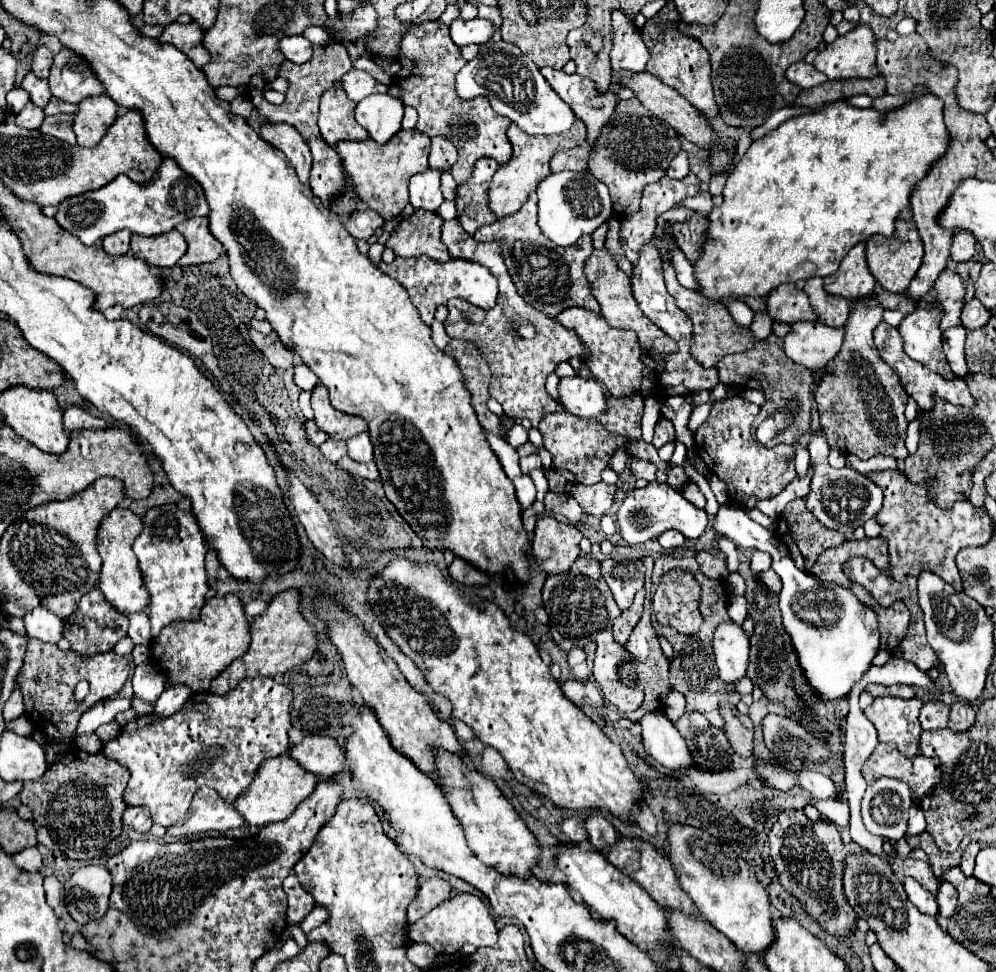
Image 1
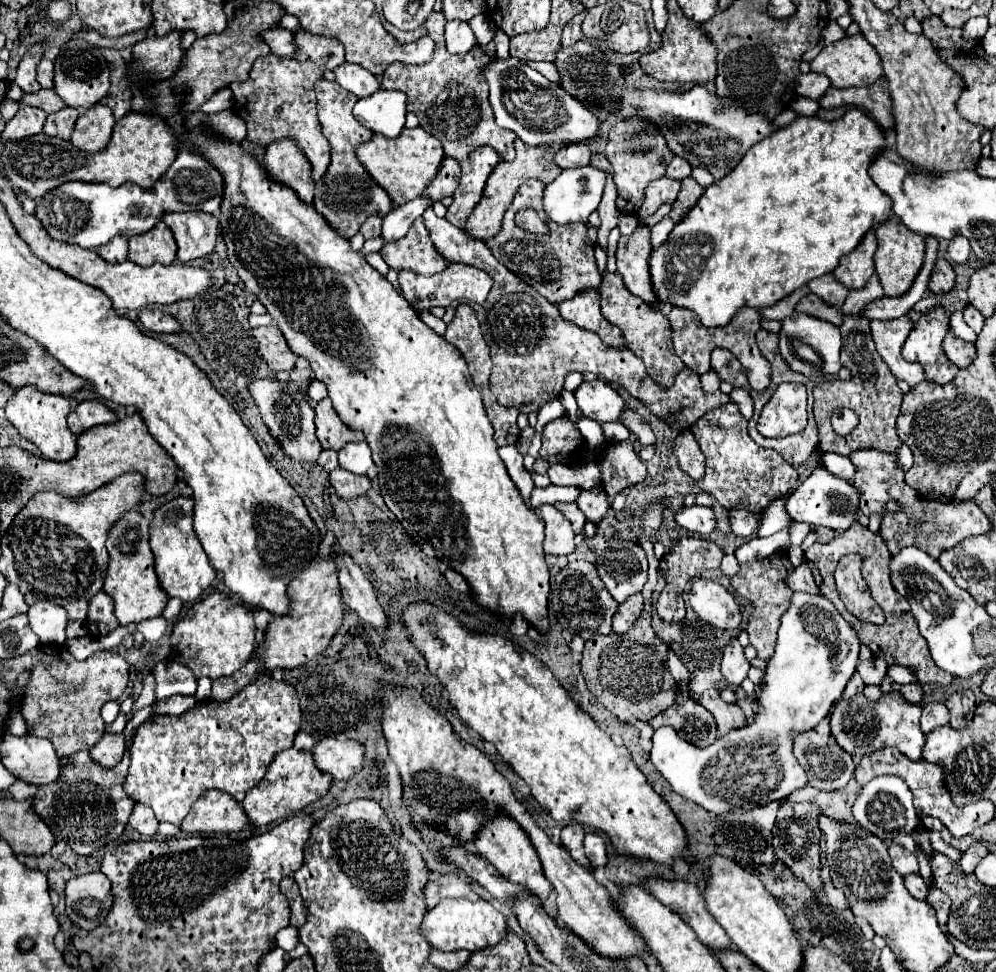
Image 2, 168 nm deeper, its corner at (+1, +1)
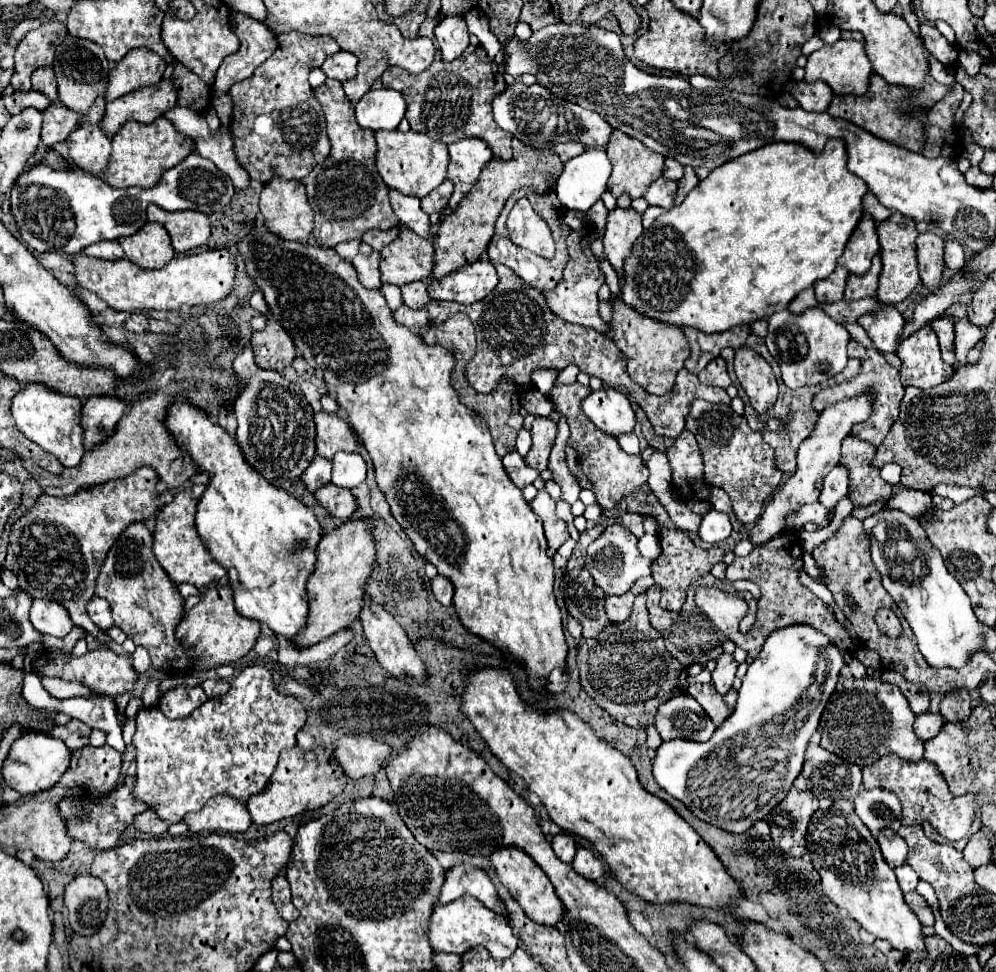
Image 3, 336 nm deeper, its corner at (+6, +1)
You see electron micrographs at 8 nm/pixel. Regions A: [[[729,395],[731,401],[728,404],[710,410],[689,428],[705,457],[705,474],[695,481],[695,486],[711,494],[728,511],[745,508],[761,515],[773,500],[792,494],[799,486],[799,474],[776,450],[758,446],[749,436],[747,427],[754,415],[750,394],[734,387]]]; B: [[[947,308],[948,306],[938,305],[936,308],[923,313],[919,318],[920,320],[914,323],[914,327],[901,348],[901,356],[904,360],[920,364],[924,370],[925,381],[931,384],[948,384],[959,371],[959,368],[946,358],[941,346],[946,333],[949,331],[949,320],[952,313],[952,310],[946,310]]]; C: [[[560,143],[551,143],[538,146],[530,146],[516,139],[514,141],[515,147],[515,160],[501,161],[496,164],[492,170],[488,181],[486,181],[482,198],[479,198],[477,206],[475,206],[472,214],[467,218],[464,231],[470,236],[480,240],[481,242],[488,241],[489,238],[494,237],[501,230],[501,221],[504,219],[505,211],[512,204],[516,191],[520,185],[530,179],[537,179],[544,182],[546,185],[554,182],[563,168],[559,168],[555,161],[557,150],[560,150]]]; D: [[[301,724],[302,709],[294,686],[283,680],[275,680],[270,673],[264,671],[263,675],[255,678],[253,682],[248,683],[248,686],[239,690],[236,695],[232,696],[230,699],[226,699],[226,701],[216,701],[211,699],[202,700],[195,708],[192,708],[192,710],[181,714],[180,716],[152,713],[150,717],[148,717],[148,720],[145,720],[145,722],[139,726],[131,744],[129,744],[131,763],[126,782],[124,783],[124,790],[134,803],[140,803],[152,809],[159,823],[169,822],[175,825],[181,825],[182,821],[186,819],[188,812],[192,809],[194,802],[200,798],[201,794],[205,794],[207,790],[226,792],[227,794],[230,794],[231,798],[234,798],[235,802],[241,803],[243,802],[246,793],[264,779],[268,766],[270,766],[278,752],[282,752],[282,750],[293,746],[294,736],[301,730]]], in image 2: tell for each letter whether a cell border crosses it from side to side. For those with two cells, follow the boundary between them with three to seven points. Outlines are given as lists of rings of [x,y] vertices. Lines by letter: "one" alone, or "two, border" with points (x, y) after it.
A: two, border (731, 401), (739, 411), (749, 420)
B: one
C: one
D: one

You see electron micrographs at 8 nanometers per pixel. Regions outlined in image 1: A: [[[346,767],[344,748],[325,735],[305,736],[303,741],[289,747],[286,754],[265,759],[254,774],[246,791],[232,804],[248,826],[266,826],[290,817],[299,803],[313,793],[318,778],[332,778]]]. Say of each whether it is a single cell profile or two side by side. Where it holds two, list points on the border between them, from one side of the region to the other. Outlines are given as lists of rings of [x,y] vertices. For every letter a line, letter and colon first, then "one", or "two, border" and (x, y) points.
A: two, border (286, 754), (301, 767), (317, 778)

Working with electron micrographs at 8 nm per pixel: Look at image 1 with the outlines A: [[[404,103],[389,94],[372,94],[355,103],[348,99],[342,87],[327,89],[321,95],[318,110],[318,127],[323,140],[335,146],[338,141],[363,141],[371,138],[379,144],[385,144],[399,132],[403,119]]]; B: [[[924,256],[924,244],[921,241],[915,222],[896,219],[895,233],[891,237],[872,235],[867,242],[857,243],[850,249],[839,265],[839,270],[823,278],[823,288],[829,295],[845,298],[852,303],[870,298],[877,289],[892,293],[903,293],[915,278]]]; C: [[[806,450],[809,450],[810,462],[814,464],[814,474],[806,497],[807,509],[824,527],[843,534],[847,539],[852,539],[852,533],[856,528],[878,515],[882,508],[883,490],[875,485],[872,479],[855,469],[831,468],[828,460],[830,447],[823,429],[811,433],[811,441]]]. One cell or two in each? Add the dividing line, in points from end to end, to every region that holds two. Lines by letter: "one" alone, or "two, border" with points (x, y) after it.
A: two, border (356, 103), (353, 109), (353, 116), (368, 132), (370, 137)
B: two, border (865, 242), (864, 256), (868, 271), (875, 279), (879, 288)
C: one

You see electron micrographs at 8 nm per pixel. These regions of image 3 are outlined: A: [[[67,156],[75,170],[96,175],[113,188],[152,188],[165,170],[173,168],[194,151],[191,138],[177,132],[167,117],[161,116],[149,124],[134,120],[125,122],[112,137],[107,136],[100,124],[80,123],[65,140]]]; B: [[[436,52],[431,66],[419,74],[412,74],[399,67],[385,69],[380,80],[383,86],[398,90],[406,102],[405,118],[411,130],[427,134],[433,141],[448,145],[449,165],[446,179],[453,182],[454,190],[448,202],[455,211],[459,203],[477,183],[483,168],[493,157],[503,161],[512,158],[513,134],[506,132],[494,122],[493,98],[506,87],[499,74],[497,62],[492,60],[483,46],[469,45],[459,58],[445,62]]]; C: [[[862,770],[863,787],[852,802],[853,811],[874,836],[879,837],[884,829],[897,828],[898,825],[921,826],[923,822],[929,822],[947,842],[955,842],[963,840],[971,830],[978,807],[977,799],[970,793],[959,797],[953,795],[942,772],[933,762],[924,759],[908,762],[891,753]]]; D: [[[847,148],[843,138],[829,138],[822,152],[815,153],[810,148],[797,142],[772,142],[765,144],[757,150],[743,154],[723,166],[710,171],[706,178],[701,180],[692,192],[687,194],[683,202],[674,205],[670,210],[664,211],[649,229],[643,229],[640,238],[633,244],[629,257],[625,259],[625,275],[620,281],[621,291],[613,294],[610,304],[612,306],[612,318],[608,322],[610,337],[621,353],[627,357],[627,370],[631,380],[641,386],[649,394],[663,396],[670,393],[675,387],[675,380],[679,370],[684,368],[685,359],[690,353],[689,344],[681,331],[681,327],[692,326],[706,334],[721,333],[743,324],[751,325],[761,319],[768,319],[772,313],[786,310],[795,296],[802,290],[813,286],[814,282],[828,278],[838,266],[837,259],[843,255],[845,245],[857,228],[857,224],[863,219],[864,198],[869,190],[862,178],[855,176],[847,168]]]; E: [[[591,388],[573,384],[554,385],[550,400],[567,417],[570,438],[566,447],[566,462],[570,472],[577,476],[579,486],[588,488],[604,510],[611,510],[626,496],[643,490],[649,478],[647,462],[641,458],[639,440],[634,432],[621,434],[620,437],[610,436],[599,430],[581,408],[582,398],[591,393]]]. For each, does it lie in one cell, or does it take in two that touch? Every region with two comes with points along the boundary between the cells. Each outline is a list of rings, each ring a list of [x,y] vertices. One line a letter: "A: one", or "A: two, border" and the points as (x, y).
A: two, border (112, 137), (110, 155), (106, 166), (96, 175)
B: two, border (448, 145), (465, 137), (476, 137), (488, 145), (494, 156)
C: two, border (863, 787), (886, 787), (898, 798), (901, 803), (899, 824)
D: two, border (620, 292), (620, 297), (639, 312), (648, 317), (673, 323), (680, 327)
E: two, border (617, 437), (616, 441), (628, 453), (639, 455)

